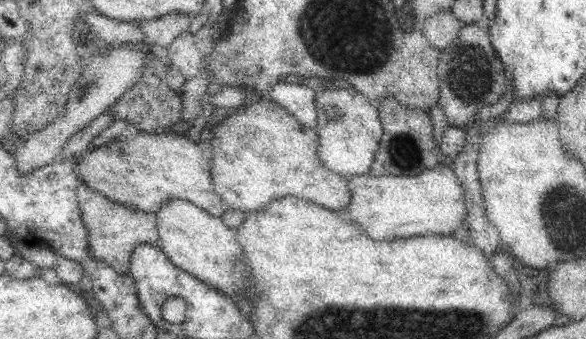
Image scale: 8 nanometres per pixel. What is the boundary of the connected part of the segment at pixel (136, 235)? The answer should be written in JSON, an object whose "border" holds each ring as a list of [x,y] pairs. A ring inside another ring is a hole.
{"border":[[[77,179],[76,198],[82,224],[88,233],[88,244],[100,262],[116,273],[127,275],[130,256],[138,244],[144,244],[144,242],[155,244],[155,246],[158,244],[156,215],[114,203],[102,193],[86,185],[82,179]]]}

